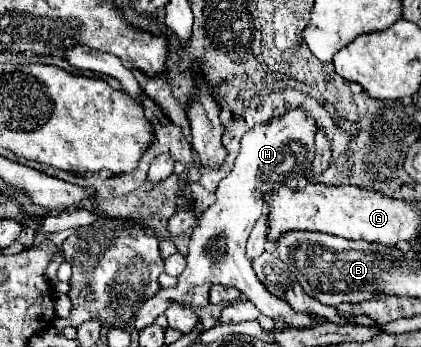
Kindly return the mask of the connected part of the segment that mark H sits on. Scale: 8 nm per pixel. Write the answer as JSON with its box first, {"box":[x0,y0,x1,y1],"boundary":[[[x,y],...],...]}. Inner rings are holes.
{"box":[138,109,316,331],"boundary":[[[290,109],[282,117],[272,117],[264,125],[256,125],[244,133],[240,141],[240,153],[234,161],[234,169],[228,177],[224,177],[216,189],[216,203],[210,205],[196,221],[196,229],[192,231],[190,249],[186,255],[186,269],[178,277],[178,285],[172,289],[160,289],[156,295],[146,299],[146,303],[138,309],[138,331],[152,325],[158,315],[162,315],[170,303],[182,303],[188,307],[206,307],[208,305],[208,291],[214,283],[236,287],[242,291],[248,301],[256,305],[256,309],[270,317],[282,319],[290,327],[310,327],[310,315],[296,313],[286,301],[274,297],[266,287],[258,281],[250,261],[246,259],[246,241],[266,211],[264,193],[270,189],[288,187],[298,189],[300,185],[308,183],[314,159],[314,135],[316,123],[314,117],[304,109]]]}

